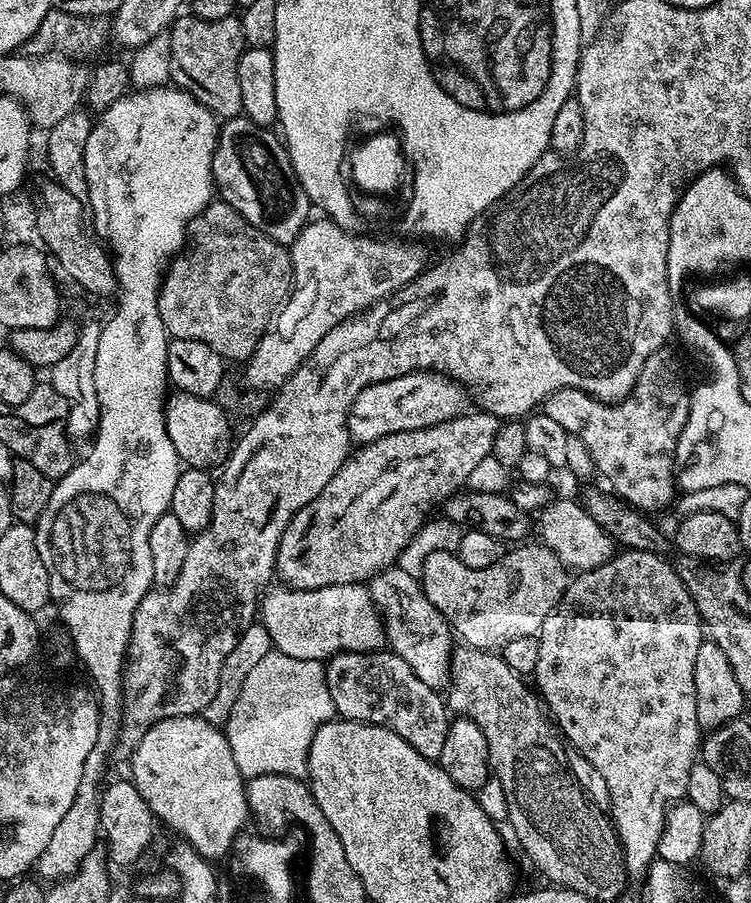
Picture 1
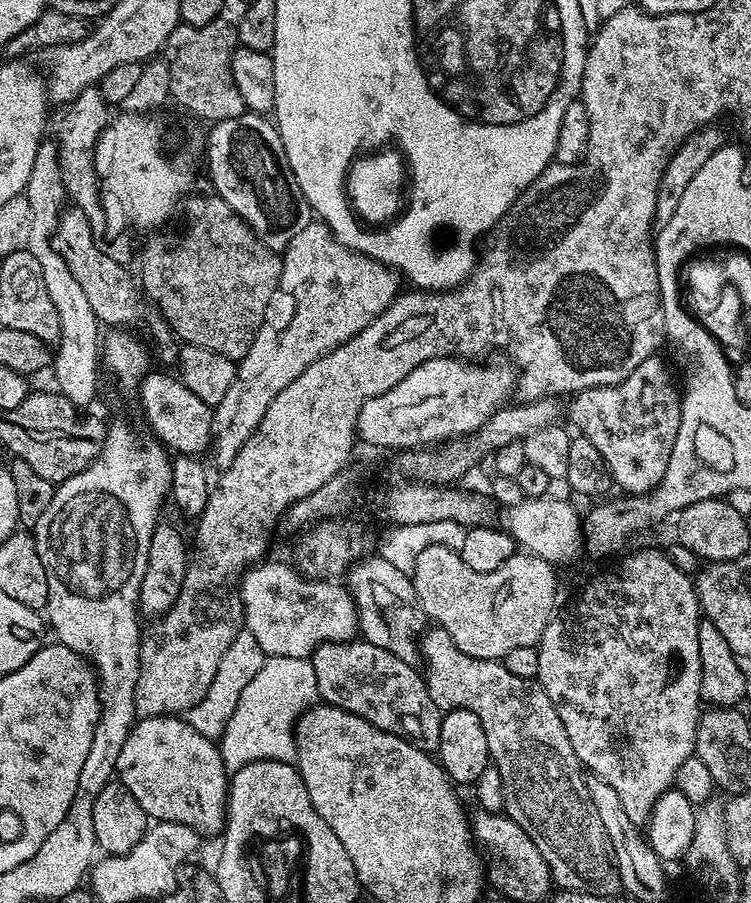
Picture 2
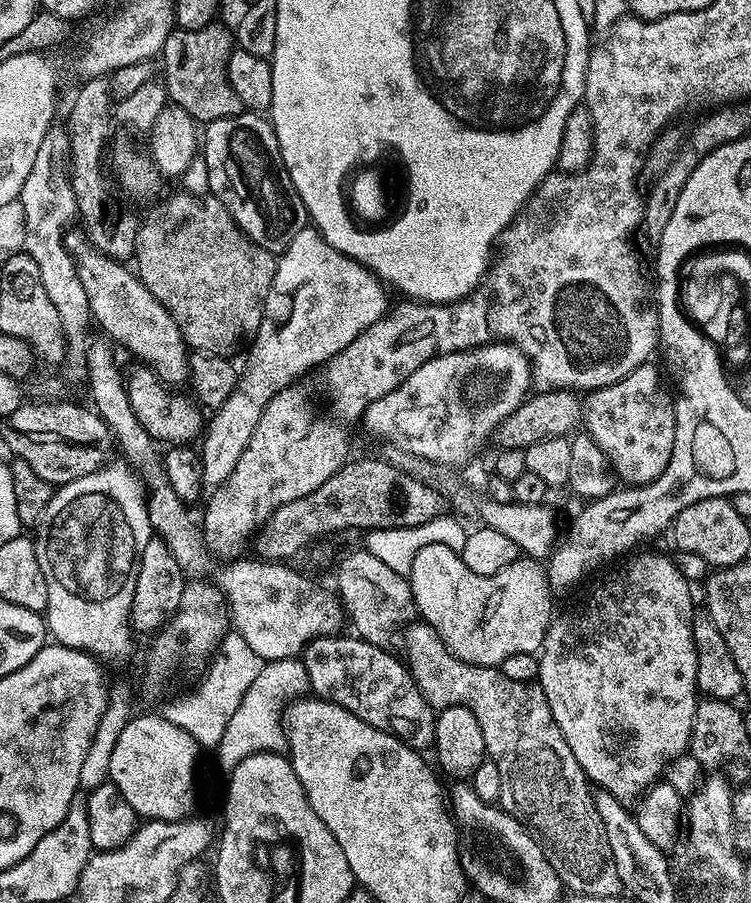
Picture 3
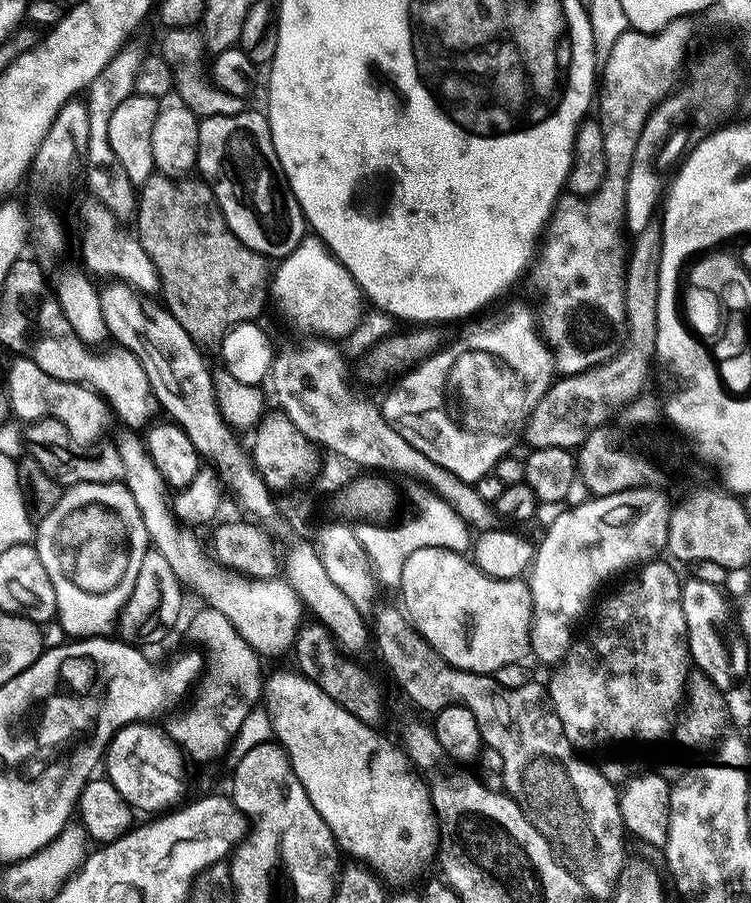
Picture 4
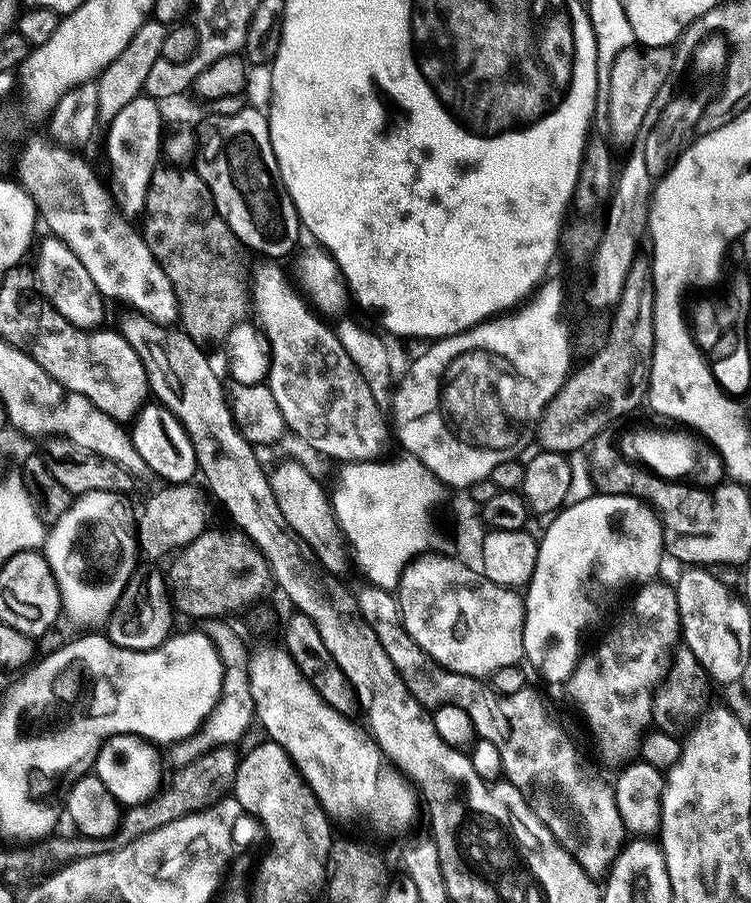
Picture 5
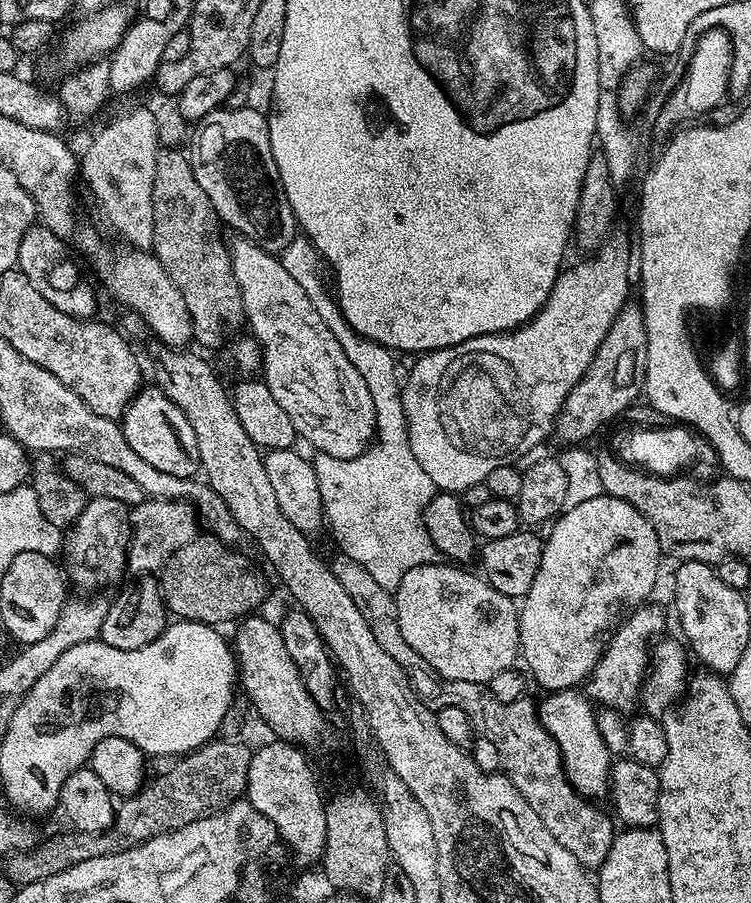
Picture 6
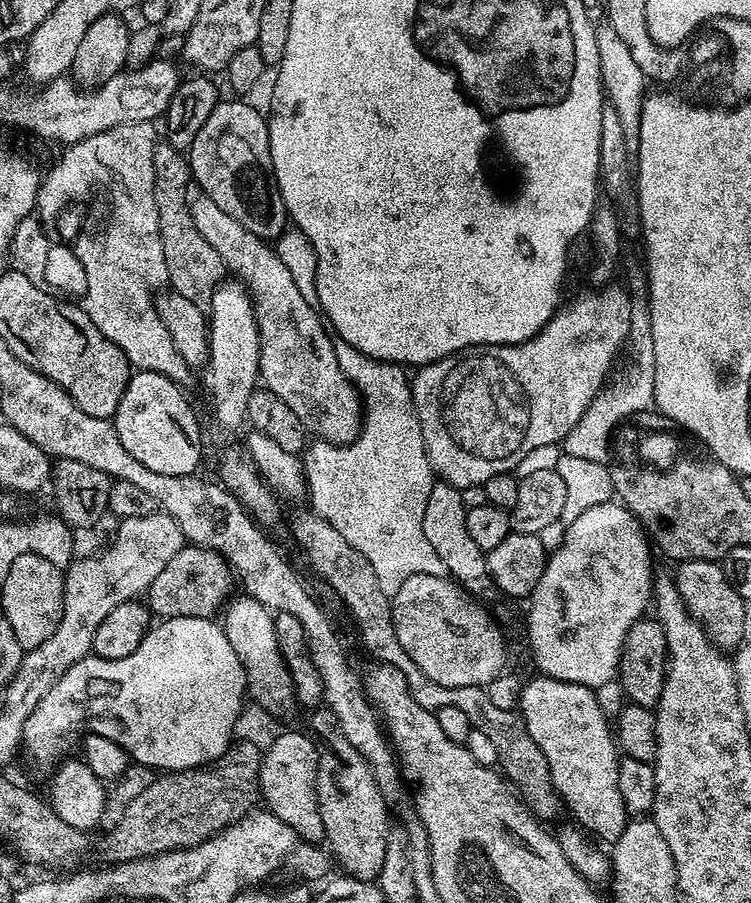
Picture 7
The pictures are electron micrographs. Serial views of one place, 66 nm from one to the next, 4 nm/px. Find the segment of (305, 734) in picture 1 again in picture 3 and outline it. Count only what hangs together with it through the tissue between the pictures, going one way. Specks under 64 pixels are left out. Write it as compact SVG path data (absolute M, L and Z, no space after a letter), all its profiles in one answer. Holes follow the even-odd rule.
M303 659L272 661L262 667L258 678L246 690L241 705L230 718L222 740L214 749L216 760L224 774L230 774L242 758L250 758L250 754L259 752L283 753L288 746L288 736L284 733L284 710L286 705L295 698L309 691L308 675Z

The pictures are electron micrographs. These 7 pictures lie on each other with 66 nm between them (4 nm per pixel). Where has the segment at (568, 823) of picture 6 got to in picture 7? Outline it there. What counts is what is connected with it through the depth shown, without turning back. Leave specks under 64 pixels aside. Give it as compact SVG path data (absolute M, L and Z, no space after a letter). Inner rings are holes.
M450 688L446 692L446 700L447 703L456 704L462 710L466 710L472 725L484 732L486 738L490 738L490 742L494 742L496 758L503 775L514 785L519 799L527 804L533 816L549 822L548 820L554 819L562 812L562 798L556 793L556 788L552 784L546 758L542 750L538 750L534 738L530 738L519 711L498 710L498 706L490 702L484 688Z

